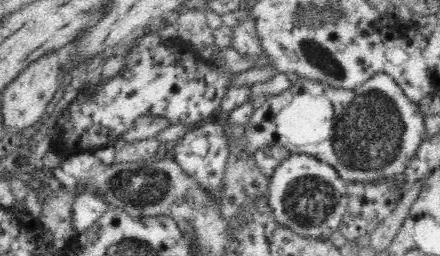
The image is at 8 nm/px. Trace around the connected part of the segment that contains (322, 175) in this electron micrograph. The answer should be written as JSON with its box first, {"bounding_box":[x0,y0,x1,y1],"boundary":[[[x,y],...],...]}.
{"bounding_box":[267,153,347,239],"boundary":[[[292,153],[280,162],[268,181],[267,201],[276,222],[310,238],[328,239],[339,227],[347,209],[347,183],[328,163],[309,155]]]}

